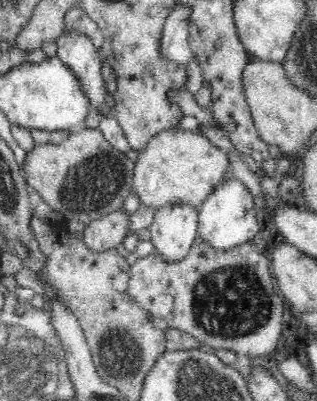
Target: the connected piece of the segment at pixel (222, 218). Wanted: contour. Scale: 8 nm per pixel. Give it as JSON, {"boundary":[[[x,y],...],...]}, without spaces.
{"boundary":[[[233,179],[219,185],[209,194],[209,197],[198,207],[199,211],[199,236],[210,243],[210,247],[220,251],[231,250],[243,243],[252,241],[258,234],[257,204],[254,195],[241,180]]]}

